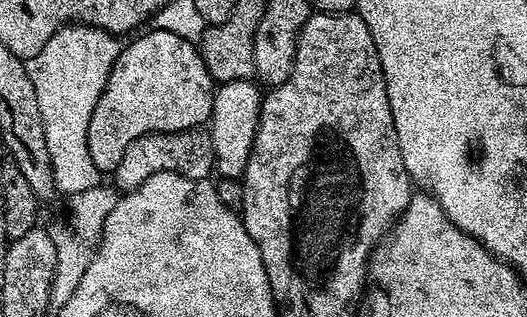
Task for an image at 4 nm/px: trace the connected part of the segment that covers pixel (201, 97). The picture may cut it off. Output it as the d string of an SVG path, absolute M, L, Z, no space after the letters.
M150 29L147 35L141 35L134 37L139 37L139 39L134 39L131 43L127 42L123 46L120 57L112 65L112 73L108 77L104 93L100 93L100 101L96 101L96 109L92 109L92 121L88 121L88 153L100 173L112 173L116 169L116 165L120 165L120 157L124 157L124 149L128 149L128 145L132 145L132 141L136 141L136 137L144 137L151 131L192 131L209 124L210 121L216 84L204 65L201 50L195 44L184 41L184 37L176 37L176 33L171 31Z

